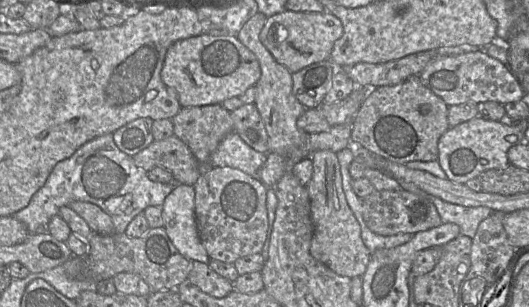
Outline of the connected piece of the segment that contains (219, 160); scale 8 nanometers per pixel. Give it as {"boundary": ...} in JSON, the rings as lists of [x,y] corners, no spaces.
{"boundary":[[[234,131],[227,134],[210,155],[206,167],[231,167],[258,179],[258,171],[266,162],[267,154],[247,145]]]}

